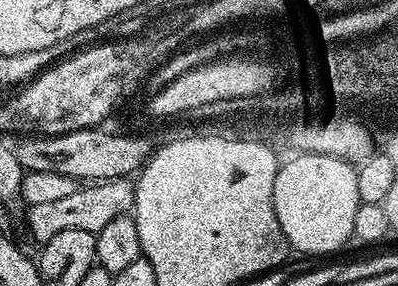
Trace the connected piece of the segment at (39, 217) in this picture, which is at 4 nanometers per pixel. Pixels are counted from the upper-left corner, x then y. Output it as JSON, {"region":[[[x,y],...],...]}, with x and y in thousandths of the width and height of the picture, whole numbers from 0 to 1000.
{"region":[[[324,619],[214,640],[158,696],[70,720],[63,731],[63,787],[93,850],[123,843],[128,822],[148,822],[148,808],[229,808],[244,818],[269,794],[269,780],[279,780],[279,766],[312,759],[332,734],[342,678],[337,636]]]}

